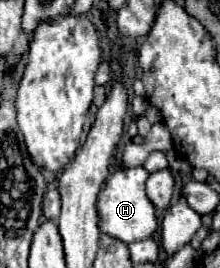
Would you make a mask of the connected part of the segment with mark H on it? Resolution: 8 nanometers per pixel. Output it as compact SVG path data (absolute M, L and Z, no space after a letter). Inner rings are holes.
M123 167L111 173L99 191L97 197L97 213L99 213L99 229L101 233L107 233L123 243L135 243L141 239L147 239L157 229L157 209L149 201L145 193L145 181L147 171L143 167Z

